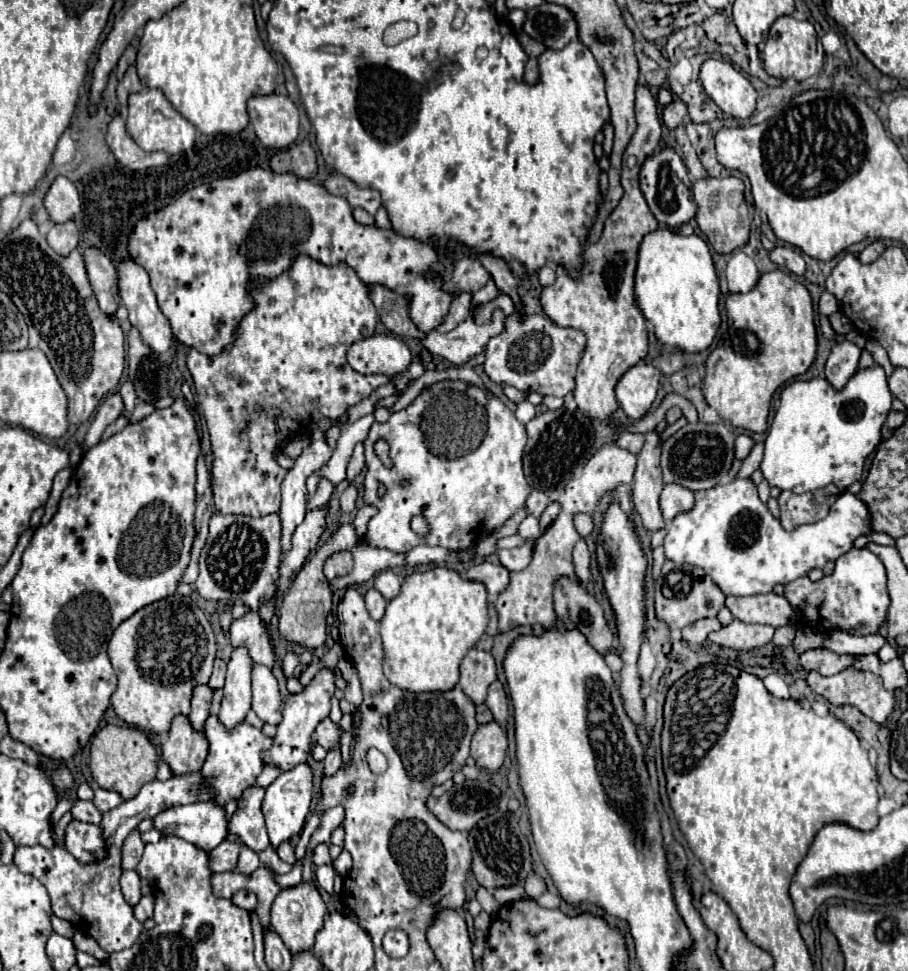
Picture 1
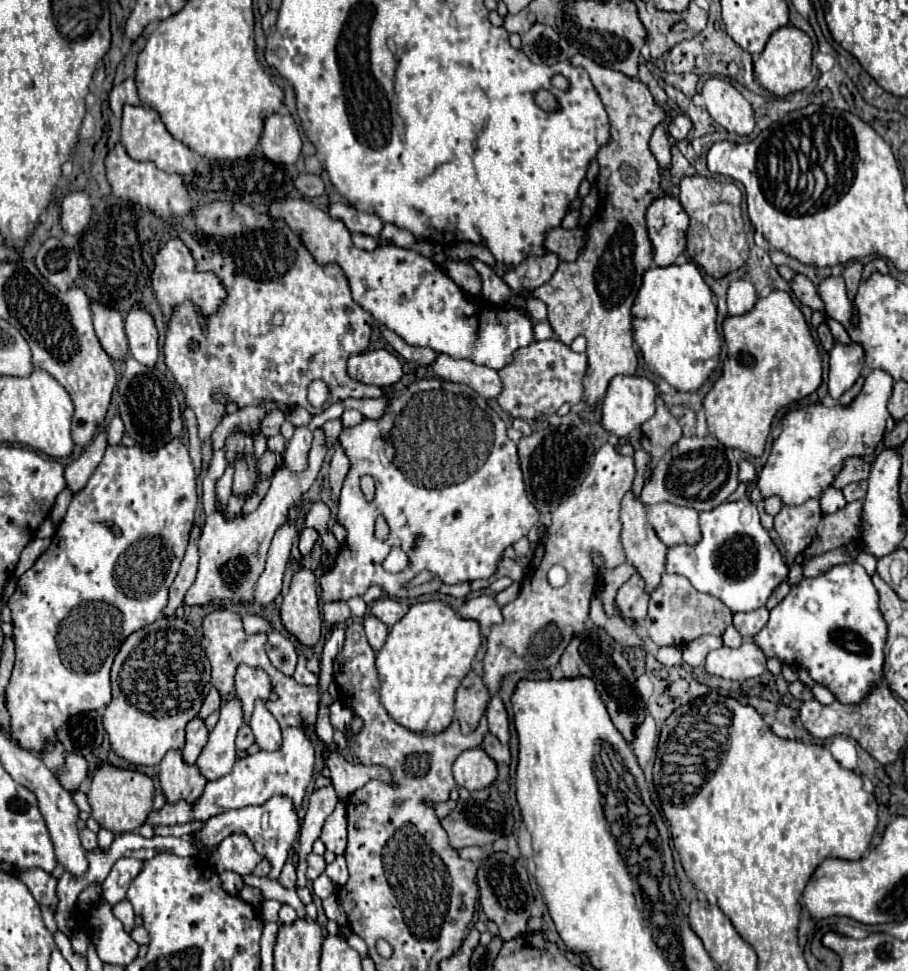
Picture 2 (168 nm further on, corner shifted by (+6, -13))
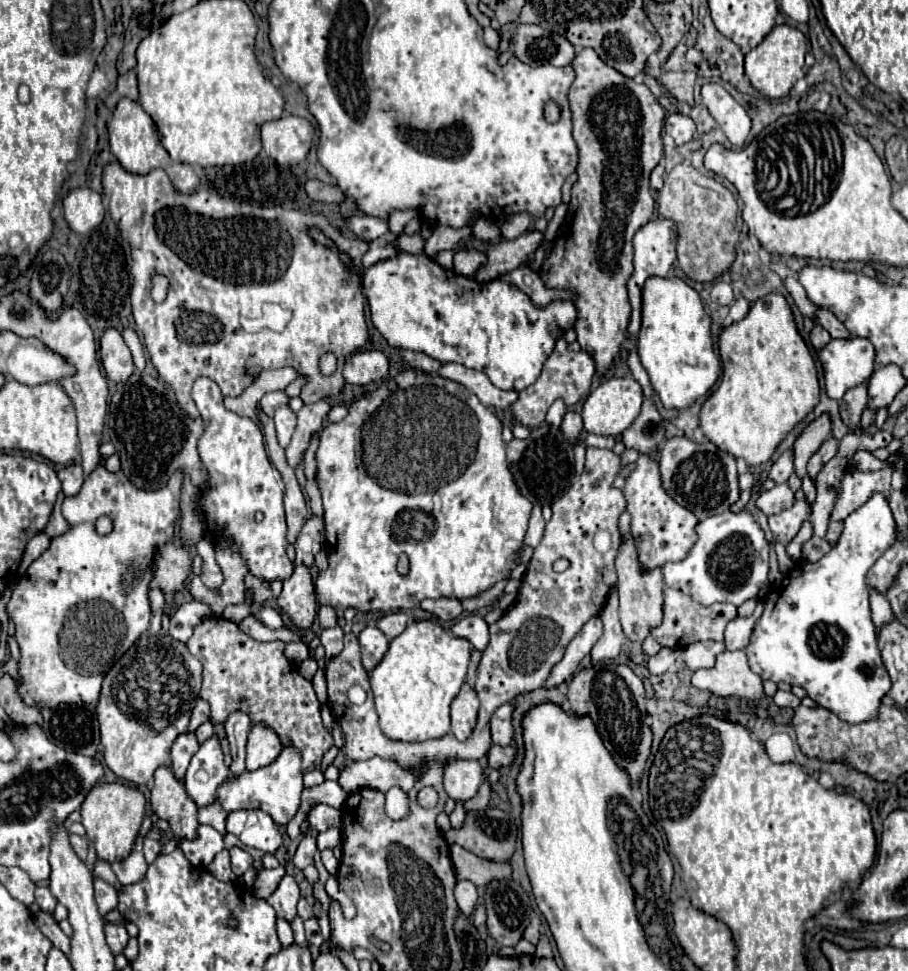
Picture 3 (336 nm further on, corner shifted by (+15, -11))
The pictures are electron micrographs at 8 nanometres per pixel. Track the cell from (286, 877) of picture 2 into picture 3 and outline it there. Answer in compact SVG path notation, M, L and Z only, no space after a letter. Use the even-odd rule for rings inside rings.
M285 875L275 893L267 899L267 903L277 911L277 915L285 917L287 921L291 921L297 915L295 909L297 901L299 901L299 885L291 875Z

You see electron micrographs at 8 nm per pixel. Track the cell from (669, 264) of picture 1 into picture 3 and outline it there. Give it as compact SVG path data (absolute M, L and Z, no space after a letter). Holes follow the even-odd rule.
M649 277L643 285L641 313L643 313L643 321L637 337L637 353L639 353L641 365L645 367L651 379L655 393L659 395L661 403L667 409L689 407L697 397L705 395L719 377L719 361L715 357L711 331L709 331L711 319L703 307L699 293L679 277Z

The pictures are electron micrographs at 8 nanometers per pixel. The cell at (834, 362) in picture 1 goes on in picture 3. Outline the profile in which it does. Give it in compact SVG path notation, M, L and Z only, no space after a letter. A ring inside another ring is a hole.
M861 337L831 339L819 351L819 361L823 365L825 391L837 401L849 389L867 381L875 369L873 345Z

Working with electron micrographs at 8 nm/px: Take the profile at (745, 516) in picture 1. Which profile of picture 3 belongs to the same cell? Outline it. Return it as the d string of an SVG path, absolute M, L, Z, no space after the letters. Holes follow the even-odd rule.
M745 509L739 513L723 511L719 515L711 515L703 521L699 521L695 531L699 535L699 541L693 545L689 555L683 561L663 565L665 585L685 591L685 595L689 595L691 599L697 599L701 605L733 603L735 607L739 607L747 599L757 597L757 593L763 587L763 583L767 581L767 573L769 573L769 545L767 545L767 539L763 535L763 529L759 527L757 519Z

